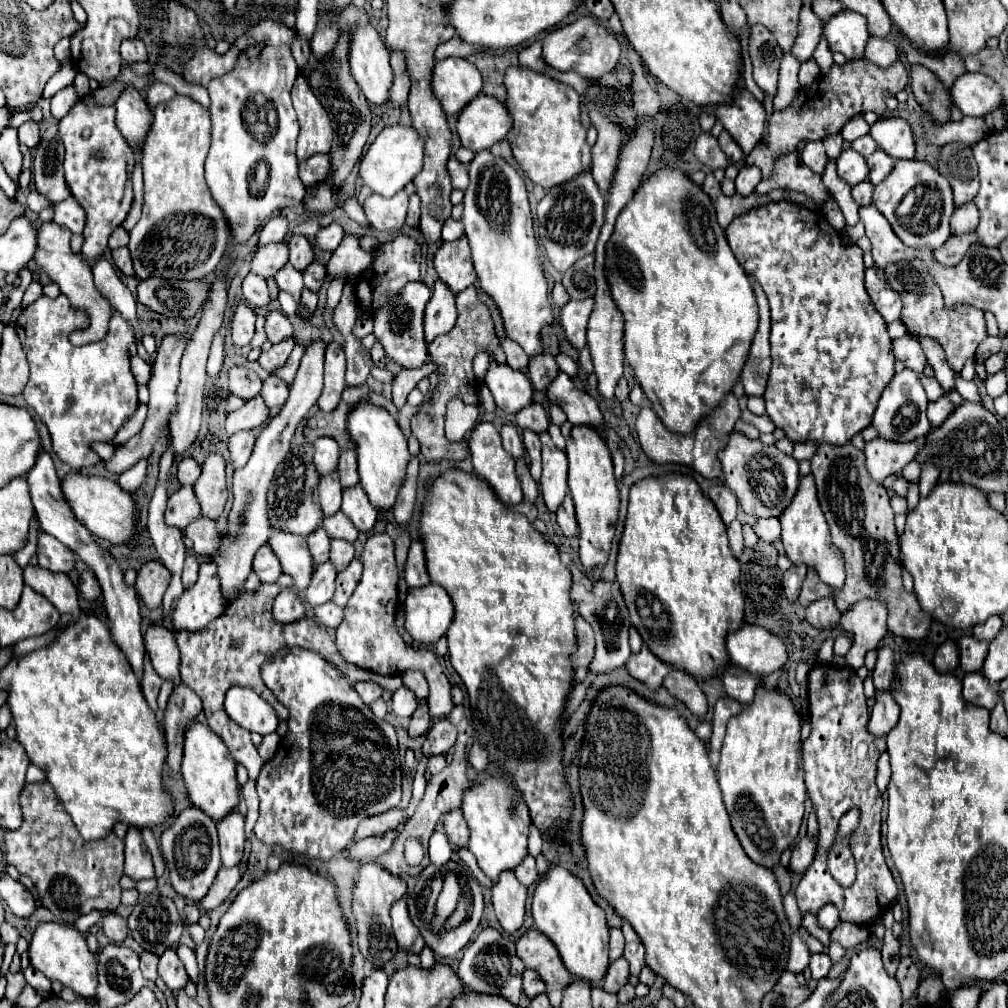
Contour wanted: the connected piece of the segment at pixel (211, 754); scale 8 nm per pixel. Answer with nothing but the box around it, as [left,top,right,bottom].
[181,720,239,822]

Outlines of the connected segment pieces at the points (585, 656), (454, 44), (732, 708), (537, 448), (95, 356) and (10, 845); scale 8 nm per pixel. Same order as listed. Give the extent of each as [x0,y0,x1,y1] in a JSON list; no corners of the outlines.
[[571,616,595,666],[435,38,481,58],[709,698,741,752],[523,430,541,482],[15,294,139,470],[5,782,123,924]]

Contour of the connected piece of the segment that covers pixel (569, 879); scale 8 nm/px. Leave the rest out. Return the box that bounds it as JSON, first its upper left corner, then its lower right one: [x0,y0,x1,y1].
[531,866,609,982]

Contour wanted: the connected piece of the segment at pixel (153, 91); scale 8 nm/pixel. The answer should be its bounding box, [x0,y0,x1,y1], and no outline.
[147,82,175,112]

